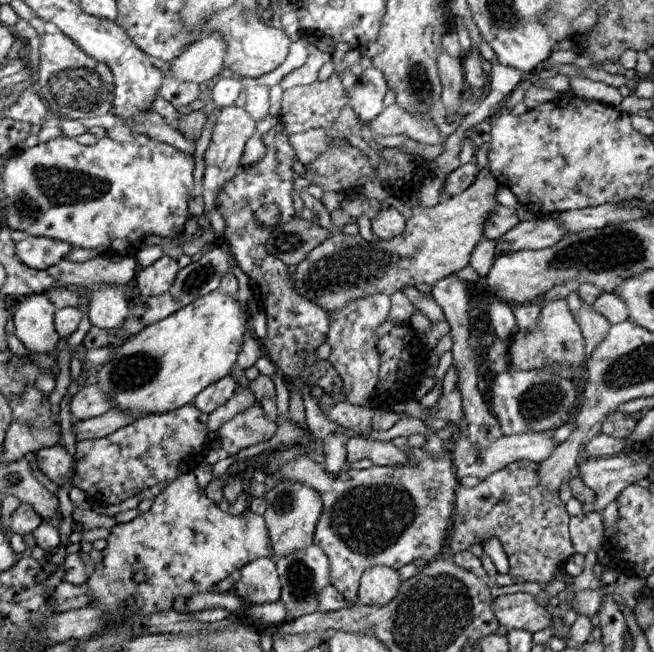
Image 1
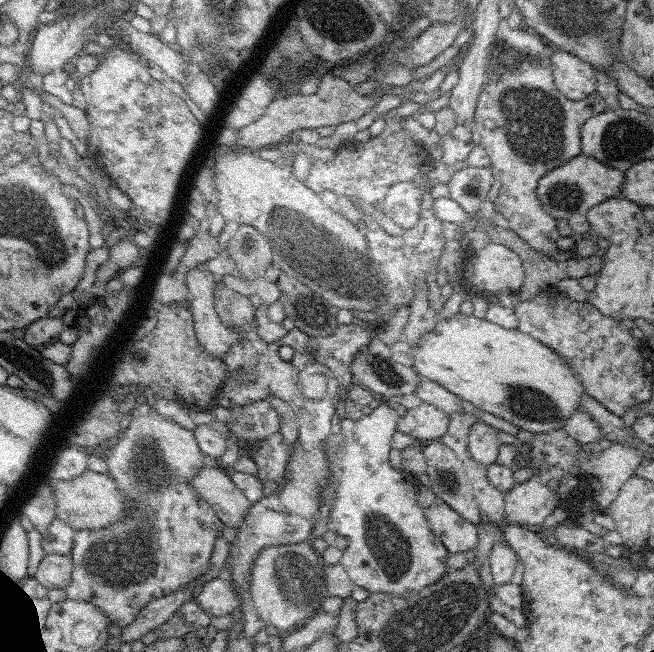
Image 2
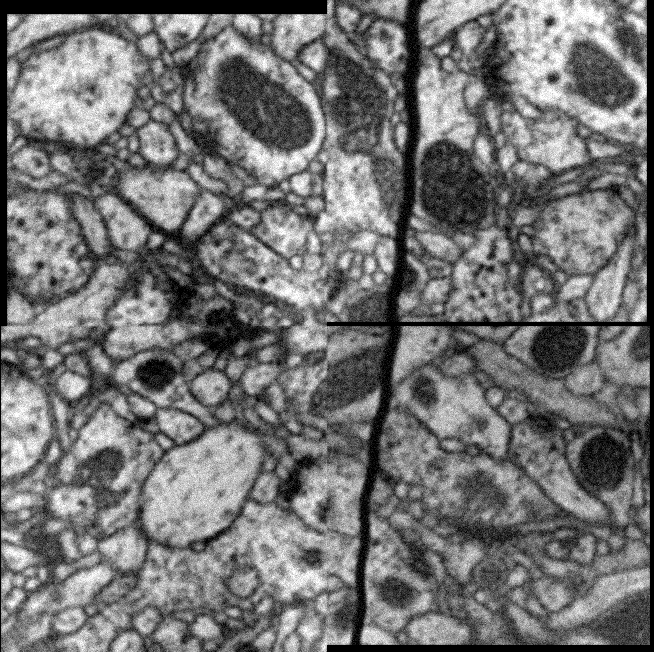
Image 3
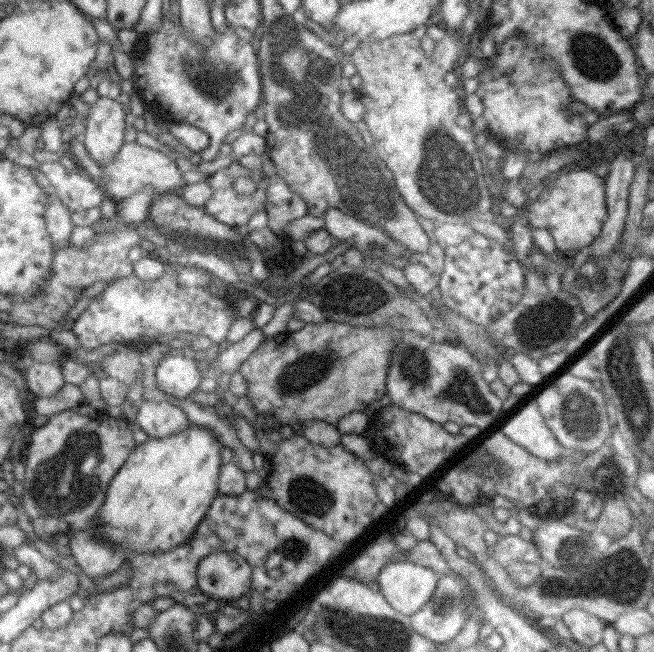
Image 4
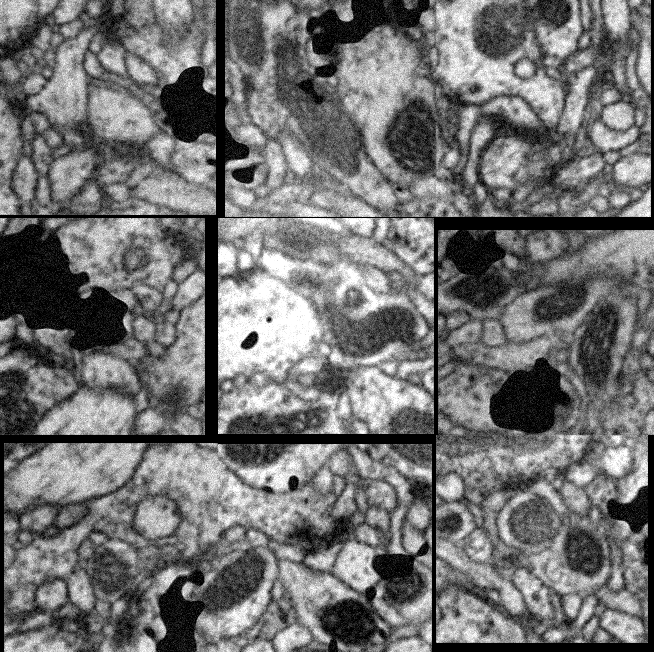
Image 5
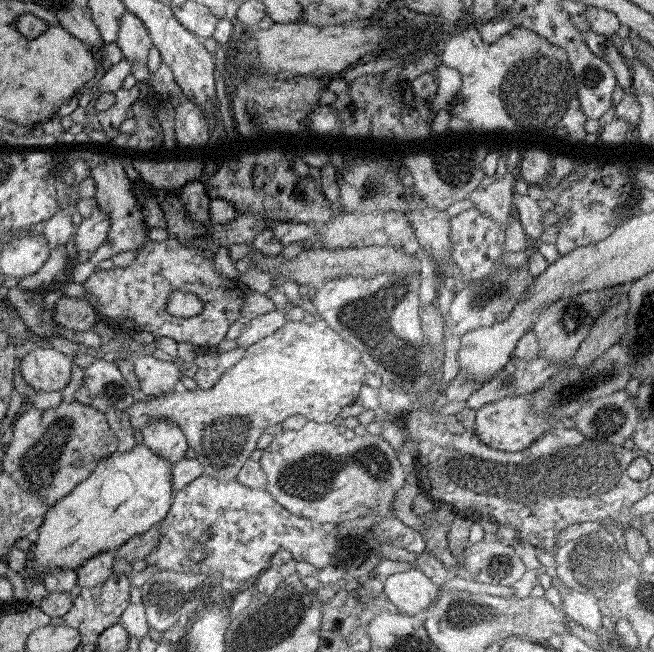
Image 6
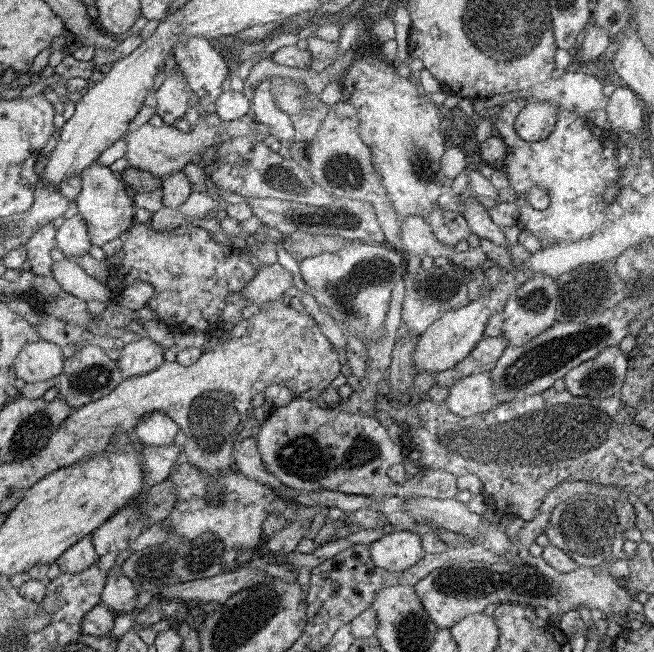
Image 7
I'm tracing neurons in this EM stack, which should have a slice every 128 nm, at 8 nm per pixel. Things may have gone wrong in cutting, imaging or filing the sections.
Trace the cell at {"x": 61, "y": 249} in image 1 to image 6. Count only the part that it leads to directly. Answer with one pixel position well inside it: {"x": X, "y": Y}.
{"x": 131, "y": 299}

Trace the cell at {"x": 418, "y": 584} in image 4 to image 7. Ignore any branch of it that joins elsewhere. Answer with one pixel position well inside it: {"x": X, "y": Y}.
{"x": 399, "y": 550}

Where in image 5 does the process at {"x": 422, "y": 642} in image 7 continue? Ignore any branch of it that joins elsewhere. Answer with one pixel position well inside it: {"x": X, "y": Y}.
{"x": 337, "y": 616}

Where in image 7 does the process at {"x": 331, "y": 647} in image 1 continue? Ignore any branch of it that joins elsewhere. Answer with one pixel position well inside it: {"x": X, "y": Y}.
{"x": 477, "y": 636}

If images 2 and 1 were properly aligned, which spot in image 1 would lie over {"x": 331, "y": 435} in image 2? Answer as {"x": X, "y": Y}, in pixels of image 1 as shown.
{"x": 188, "y": 191}

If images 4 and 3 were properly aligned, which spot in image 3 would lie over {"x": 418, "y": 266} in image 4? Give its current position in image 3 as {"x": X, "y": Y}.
{"x": 420, "y": 282}

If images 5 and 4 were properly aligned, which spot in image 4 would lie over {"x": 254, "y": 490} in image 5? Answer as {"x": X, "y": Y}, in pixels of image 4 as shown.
{"x": 325, "y": 544}

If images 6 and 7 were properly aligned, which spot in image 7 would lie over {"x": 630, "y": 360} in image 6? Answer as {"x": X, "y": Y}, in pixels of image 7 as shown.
{"x": 609, "y": 327}

